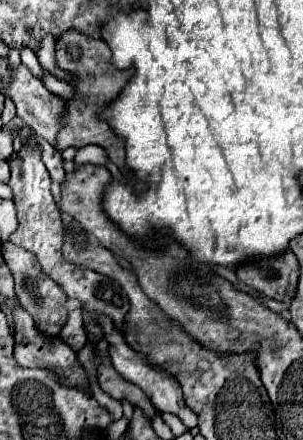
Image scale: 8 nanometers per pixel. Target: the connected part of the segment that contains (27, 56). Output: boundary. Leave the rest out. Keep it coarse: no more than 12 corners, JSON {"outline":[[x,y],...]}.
{"outline":[[23,48],[23,64],[37,76],[43,76],[43,68],[39,66],[37,56]]}

